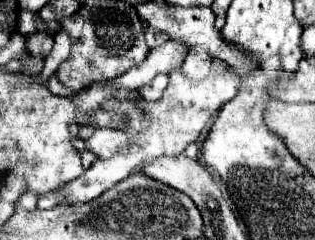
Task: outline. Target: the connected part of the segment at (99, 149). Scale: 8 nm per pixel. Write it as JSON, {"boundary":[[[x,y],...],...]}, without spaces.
{"boundary":[[[95,129],[95,133],[85,141],[87,151],[97,155],[99,159],[111,157],[121,145],[123,145],[123,135],[115,129]]]}

